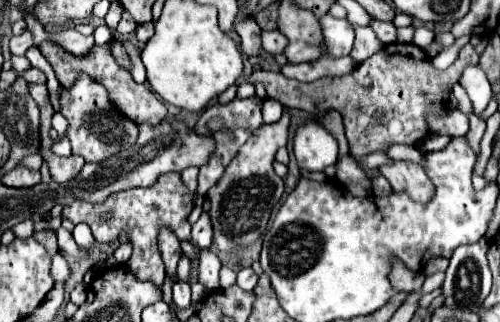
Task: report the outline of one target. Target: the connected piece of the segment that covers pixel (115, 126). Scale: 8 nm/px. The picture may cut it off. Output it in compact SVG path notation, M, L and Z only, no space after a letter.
M80 75L70 91L62 89L60 103L62 103L62 115L70 123L66 135L72 143L72 153L84 157L84 161L104 161L110 155L114 155L122 149L128 149L128 147L132 147L132 143L136 143L138 127L130 119L124 119L112 107L104 87L100 87L88 75Z

